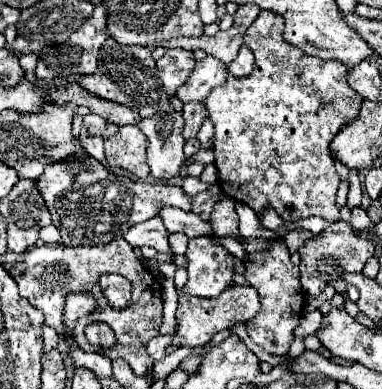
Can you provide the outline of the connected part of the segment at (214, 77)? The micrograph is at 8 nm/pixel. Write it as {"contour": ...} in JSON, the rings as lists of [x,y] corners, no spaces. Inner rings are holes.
{"contour":[[[206,55],[204,59],[196,61],[190,77],[186,79],[186,83],[182,87],[178,87],[176,95],[184,103],[204,101],[214,87],[224,83],[226,75],[228,75],[228,65],[224,61],[218,61],[216,57]]]}

